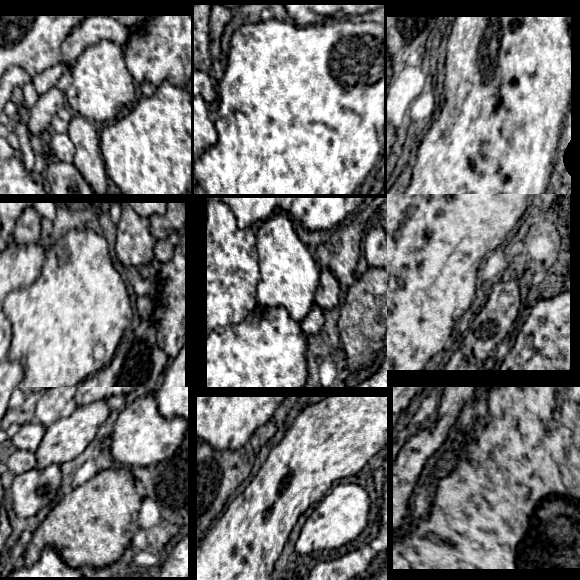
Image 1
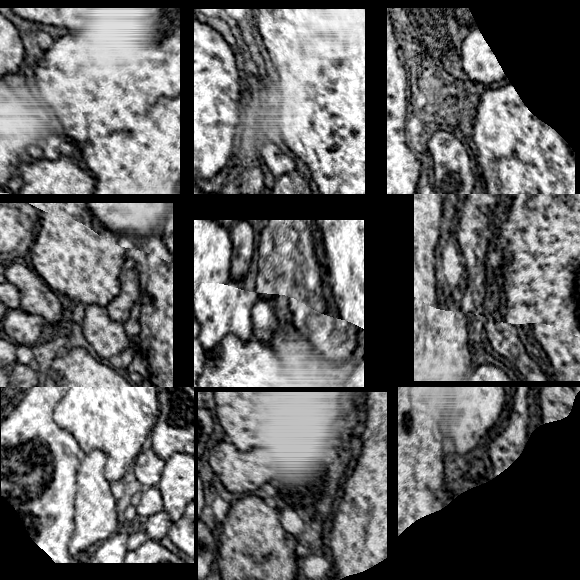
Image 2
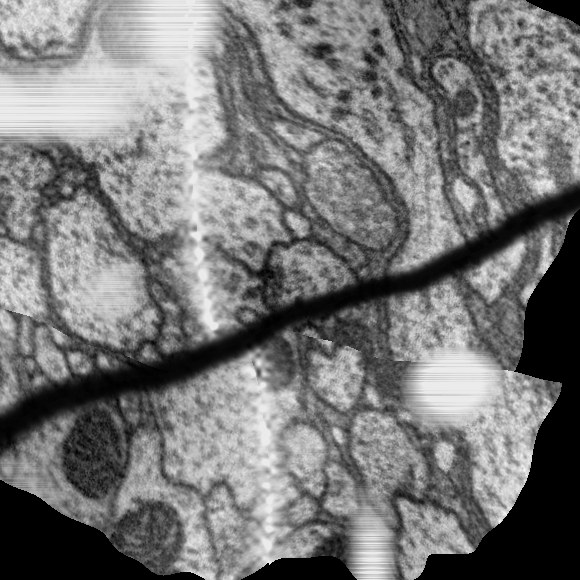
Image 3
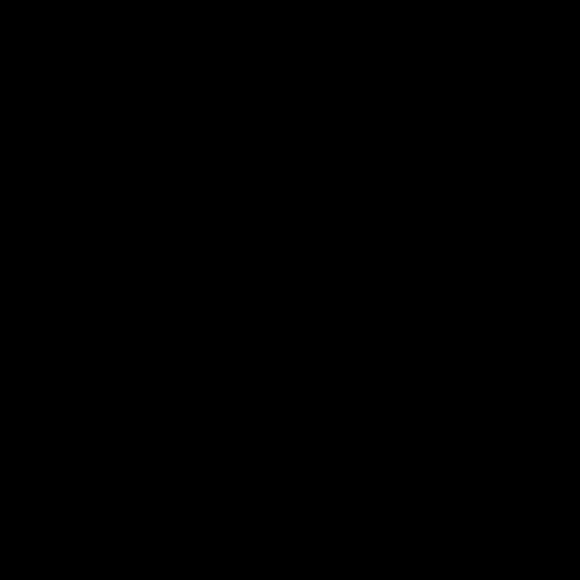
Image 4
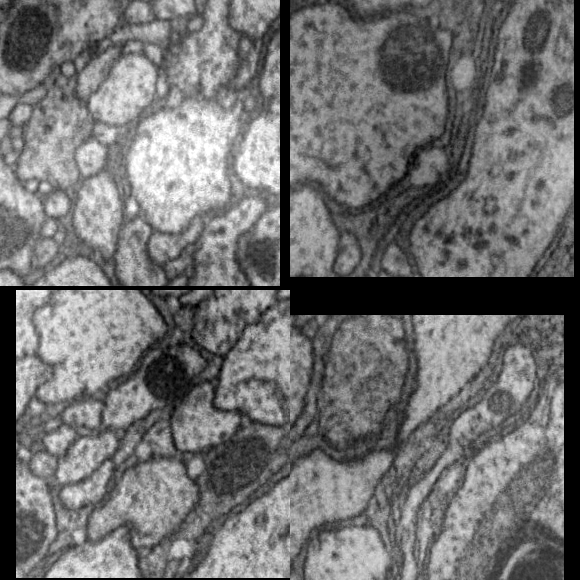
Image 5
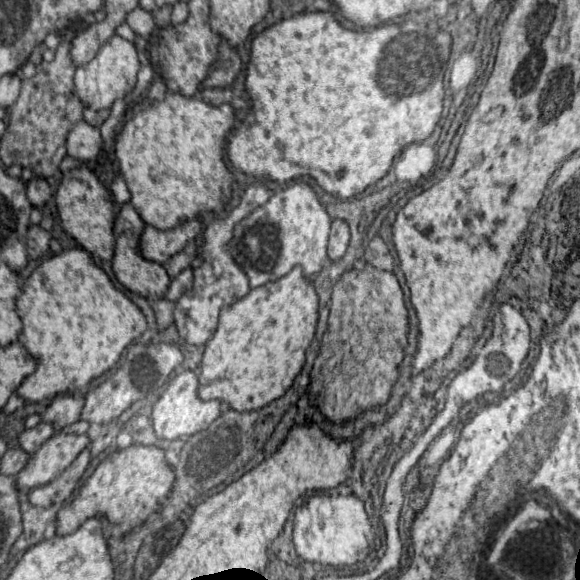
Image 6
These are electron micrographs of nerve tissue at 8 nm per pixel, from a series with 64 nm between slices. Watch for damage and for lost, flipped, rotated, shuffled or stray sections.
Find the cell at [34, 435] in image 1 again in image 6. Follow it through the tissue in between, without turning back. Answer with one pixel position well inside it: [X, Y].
[32, 440]

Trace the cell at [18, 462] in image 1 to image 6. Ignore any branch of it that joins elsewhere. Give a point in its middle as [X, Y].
[14, 461]

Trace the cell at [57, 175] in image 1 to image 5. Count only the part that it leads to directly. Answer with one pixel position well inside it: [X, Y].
[58, 204]

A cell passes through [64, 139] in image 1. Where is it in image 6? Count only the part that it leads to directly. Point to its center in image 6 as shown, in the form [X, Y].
[84, 143]

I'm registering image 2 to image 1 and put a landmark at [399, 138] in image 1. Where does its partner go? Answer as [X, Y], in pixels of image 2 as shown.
[236, 36]

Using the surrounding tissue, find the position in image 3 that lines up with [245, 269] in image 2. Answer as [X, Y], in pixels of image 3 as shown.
[298, 205]

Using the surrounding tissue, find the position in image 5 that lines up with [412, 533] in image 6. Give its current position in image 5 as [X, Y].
[427, 558]

